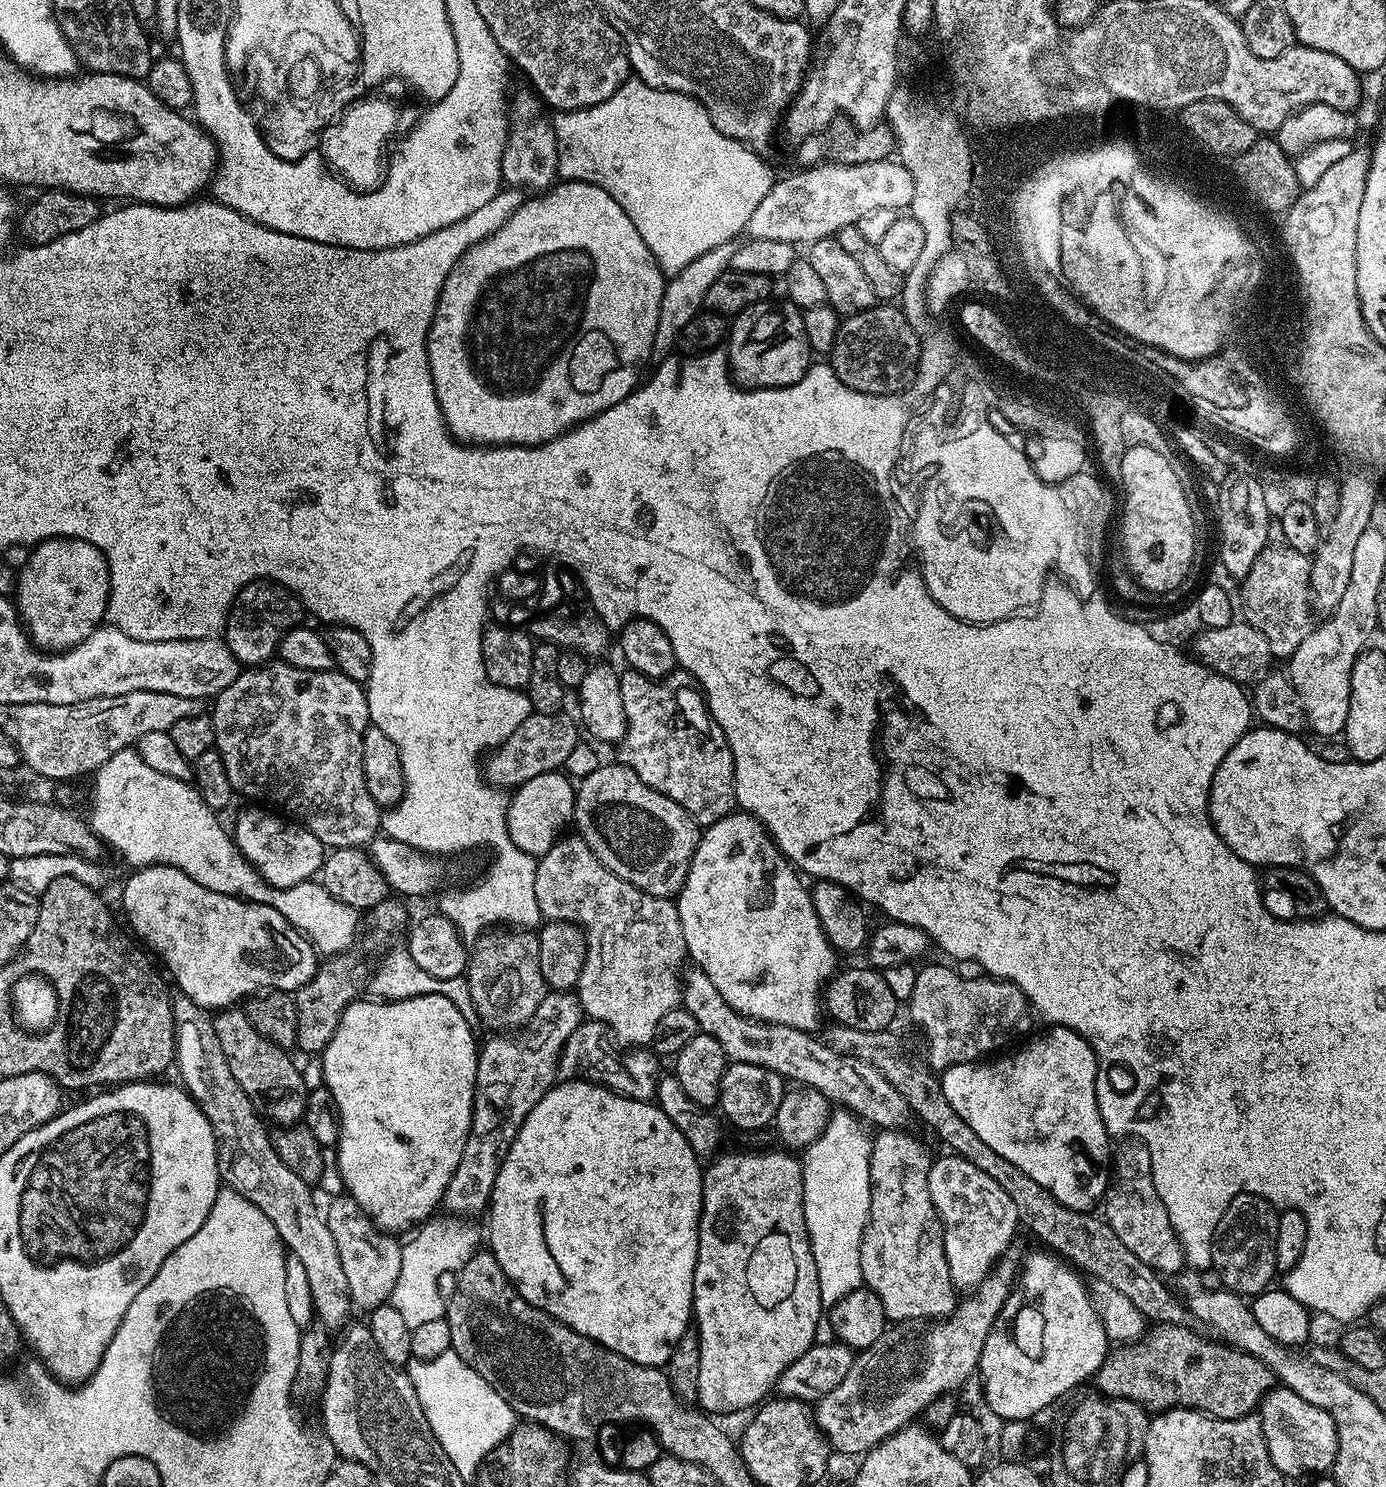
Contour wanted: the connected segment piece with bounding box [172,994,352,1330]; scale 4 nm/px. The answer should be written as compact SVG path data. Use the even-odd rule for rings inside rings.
M183 994L177 995L173 999L172 1013L178 1025L174 1064L177 1069L180 1067L180 1076L184 1079L182 1081L184 1091L192 1097L193 1102L202 1110L202 1114L214 1130L221 1181L227 1187L242 1193L248 1201L254 1202L254 1206L258 1206L270 1218L287 1251L304 1264L317 1319L322 1320L330 1330L343 1327L346 1322L344 1318L349 1310L352 1310L349 1286L346 1274L343 1273L338 1246L334 1243L334 1236L330 1232L327 1219L323 1216L321 1209L320 1212L318 1210L312 1194L313 1187L302 1182L302 1178L298 1178L298 1174L294 1174L294 1170L290 1170L290 1166L286 1166L286 1162L282 1162L282 1158L278 1158L272 1145L269 1129L264 1129L265 1121L262 1119L261 1113L246 1094L246 1090L242 1090L242 1086L238 1086L234 1074L230 1074L230 1066L226 1066L226 1054L222 1054L222 1046L218 1046L218 1034L212 1029L209 1013L205 1009L199 1008L193 1000L189 1000Z

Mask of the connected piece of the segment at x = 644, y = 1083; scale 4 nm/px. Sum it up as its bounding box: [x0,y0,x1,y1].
[556,1019,657,1101]

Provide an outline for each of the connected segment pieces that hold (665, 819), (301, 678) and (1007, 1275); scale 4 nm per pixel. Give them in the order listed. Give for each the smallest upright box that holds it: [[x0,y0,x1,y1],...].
[[572,762,701,898],[210,662,382,849],[814,1262,1018,1457]]

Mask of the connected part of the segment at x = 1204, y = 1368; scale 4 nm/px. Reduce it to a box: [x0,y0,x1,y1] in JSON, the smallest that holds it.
[1094,1324,1277,1421]

